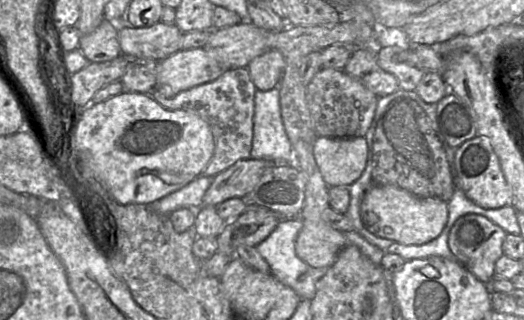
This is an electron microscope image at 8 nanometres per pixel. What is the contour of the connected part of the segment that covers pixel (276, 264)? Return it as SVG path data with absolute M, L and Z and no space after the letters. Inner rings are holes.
M300 217L282 219L271 234L255 247L269 264L271 273L276 279L292 288L301 300L312 301L316 294L316 284L326 274L329 267L314 268L296 255L295 242L302 226Z

